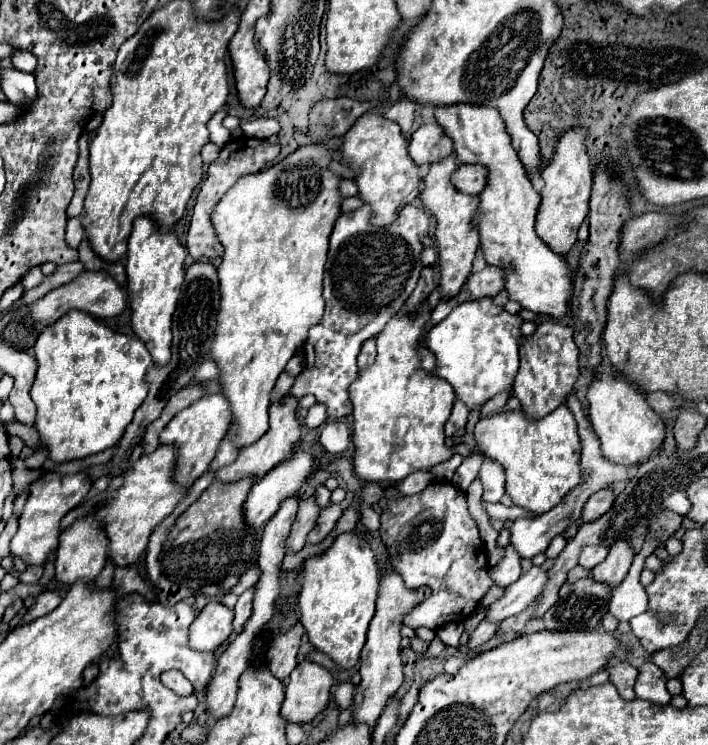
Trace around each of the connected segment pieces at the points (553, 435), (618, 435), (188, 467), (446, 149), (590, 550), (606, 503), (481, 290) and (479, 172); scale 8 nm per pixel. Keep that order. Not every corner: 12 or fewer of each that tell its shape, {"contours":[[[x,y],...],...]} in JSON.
{"contours":[[[561,404],[483,418],[513,504],[549,512],[579,484],[579,436]],[[597,372],[589,422],[601,454],[639,464],[665,424],[619,372]],[[205,394],[161,432],[177,444],[181,484],[207,472],[231,424],[229,400]],[[423,124],[407,150],[415,164],[433,164],[453,152],[439,124]],[[601,544],[583,548],[579,564],[591,570],[605,560],[607,550]],[[595,492],[583,506],[583,522],[597,520],[611,508],[615,494]],[[485,266],[465,286],[475,300],[497,296],[505,286],[505,270]],[[461,164],[453,186],[465,194],[481,194],[487,186],[483,164]]]}

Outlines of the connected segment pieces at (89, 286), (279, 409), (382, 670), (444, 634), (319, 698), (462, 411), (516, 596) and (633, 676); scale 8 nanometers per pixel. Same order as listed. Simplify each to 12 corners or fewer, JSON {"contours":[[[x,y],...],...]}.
{"contours":[[[83,272],[31,306],[25,324],[53,324],[69,310],[119,316],[125,286]],[[293,394],[271,404],[269,430],[243,446],[221,482],[265,476],[299,440]],[[379,578],[353,720],[375,726],[403,682],[403,618],[429,596]],[[463,624],[439,628],[445,646],[459,648]],[[309,658],[289,676],[281,714],[311,722],[327,706],[333,676]],[[453,406],[453,412],[445,424],[445,436],[451,438],[455,432],[467,426],[467,406]],[[533,566],[505,588],[487,608],[487,618],[503,618],[537,600],[547,570]],[[627,662],[607,668],[623,700],[635,700],[637,668]]]}

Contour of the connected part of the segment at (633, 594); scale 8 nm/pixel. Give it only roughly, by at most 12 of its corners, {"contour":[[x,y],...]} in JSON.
{"contour":[[659,530],[645,538],[623,584],[613,590],[609,612],[631,620],[647,610],[639,584],[643,562],[657,546]]}

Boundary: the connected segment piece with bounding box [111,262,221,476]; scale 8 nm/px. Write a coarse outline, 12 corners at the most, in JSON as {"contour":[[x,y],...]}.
{"contour":[[193,262],[173,314],[171,360],[147,372],[111,472],[211,354],[221,304],[213,262]]}

